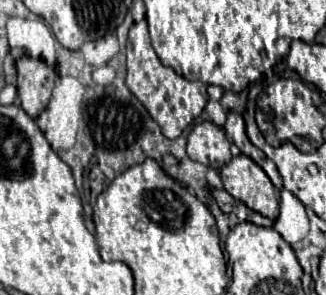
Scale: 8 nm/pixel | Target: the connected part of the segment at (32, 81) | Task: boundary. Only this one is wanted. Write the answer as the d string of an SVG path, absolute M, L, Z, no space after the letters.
M22 55L16 61L16 69L18 69L20 107L30 117L36 119L46 109L52 97L52 89L58 79L58 71L46 61L32 59L28 55Z

